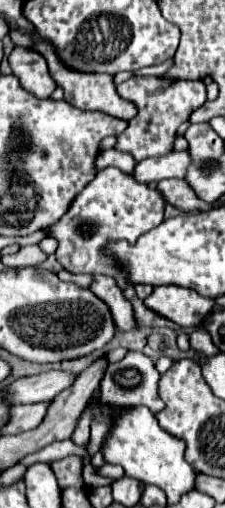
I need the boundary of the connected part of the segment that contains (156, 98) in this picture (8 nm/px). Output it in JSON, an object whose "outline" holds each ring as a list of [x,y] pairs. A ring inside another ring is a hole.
{"outline":[[[133,76],[119,86],[119,94],[137,104],[139,112],[129,120],[123,134],[117,136],[115,150],[131,154],[137,162],[143,158],[157,158],[173,150],[173,138],[177,128],[187,122],[189,114],[205,102],[203,80],[171,80],[161,76]]]}

